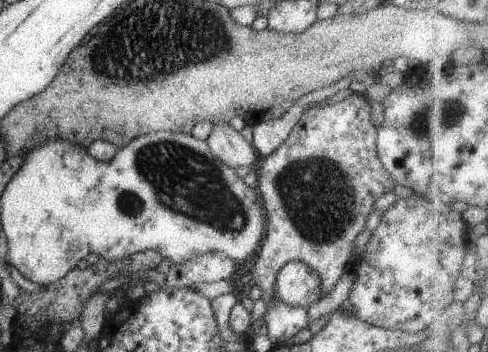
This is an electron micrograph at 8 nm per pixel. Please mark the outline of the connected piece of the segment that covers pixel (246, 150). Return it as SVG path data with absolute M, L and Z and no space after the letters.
M213 123L212 131L206 141L219 161L235 169L240 166L252 166L258 158L255 147L229 123Z

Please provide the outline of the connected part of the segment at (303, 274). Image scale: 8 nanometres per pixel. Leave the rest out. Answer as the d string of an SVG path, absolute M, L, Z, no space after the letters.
M301 260L283 264L277 273L274 292L283 303L311 306L321 298L320 275Z

